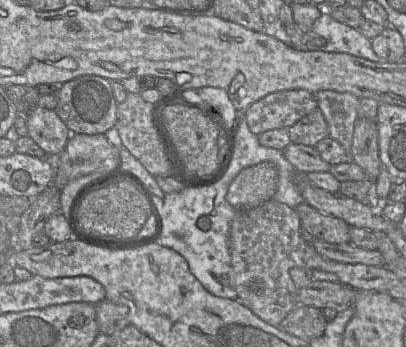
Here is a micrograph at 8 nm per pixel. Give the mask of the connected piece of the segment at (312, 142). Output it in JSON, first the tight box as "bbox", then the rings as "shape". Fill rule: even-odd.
{"bbox":[287,107,329,147],"shape":[[[318,107],[315,108],[312,112],[310,112],[308,115],[301,118],[287,130],[289,133],[291,143],[303,144],[306,146],[315,147],[320,140],[329,136],[329,128],[327,122],[323,116],[322,111]]]}

